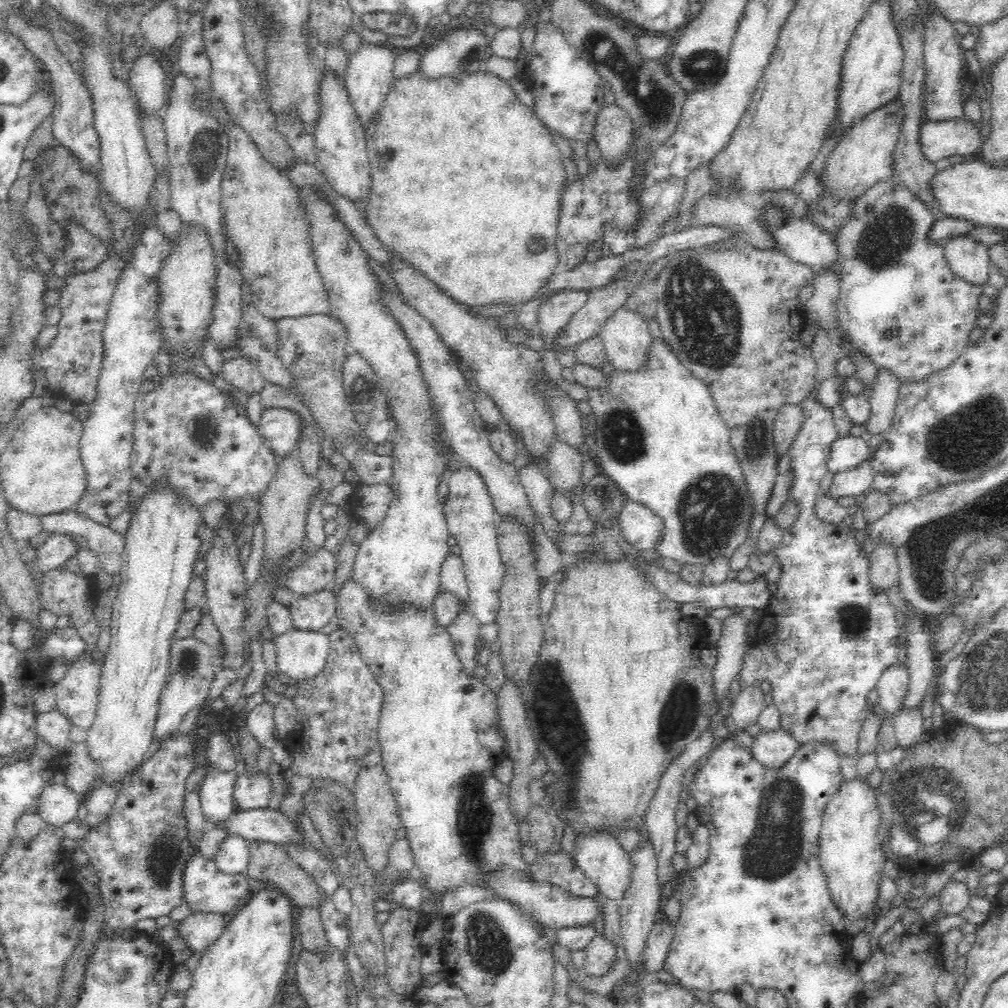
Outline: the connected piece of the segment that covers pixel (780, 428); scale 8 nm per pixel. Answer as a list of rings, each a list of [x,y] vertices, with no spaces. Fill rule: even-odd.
[[[784,403],[777,412],[774,425],[774,442],[778,456],[789,451],[803,423],[800,403]]]

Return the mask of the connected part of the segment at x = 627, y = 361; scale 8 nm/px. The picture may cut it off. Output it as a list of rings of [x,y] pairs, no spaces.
[[[625,306],[614,309],[599,326],[597,337],[602,341],[607,360],[615,368],[636,370],[646,362],[645,350],[652,340],[647,318],[638,312],[628,310]]]

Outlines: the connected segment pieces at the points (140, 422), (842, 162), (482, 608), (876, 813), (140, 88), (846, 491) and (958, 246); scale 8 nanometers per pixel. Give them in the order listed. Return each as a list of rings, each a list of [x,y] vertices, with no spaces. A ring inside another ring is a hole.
[[[160,350],[158,354],[154,355],[153,359],[154,360],[152,360],[151,366],[157,368],[162,377],[161,379],[156,380],[154,386],[146,386],[135,400],[135,423],[133,426],[132,448],[129,456],[129,459],[131,460],[131,471],[133,474],[130,488],[130,504],[128,504],[129,508],[120,513],[119,516],[109,524],[112,529],[122,534],[124,534],[125,530],[128,528],[128,521],[130,520],[130,516],[132,516],[132,508],[134,508],[133,504],[139,499],[139,496],[142,493],[147,491],[147,488],[155,481],[156,477],[159,479],[162,475],[164,475],[164,477],[168,477],[168,481],[170,481],[170,483],[174,483],[176,487],[184,488],[184,490],[186,490],[186,497],[194,499],[194,503],[198,503],[199,508],[203,510],[206,505],[214,500],[224,500],[226,503],[230,503],[234,499],[245,500],[246,503],[254,500],[254,496],[260,496],[260,494],[266,490],[272,475],[274,475],[277,471],[278,461],[274,458],[270,449],[264,446],[262,437],[259,435],[255,425],[250,422],[244,406],[234,402],[234,400],[226,395],[224,391],[216,388],[216,386],[212,383],[210,384],[201,379],[196,374],[177,373],[175,375],[167,376],[172,362],[165,350]]]
[[[896,98],[856,120],[825,158],[826,162],[817,178],[822,194],[825,192],[833,200],[855,200],[870,186],[892,176],[892,153],[900,132],[902,117],[902,107]]]
[[[460,465],[452,471],[448,498],[443,501],[443,505],[448,530],[461,547],[459,557],[469,588],[468,606],[481,626],[491,624],[499,607],[499,590],[505,569],[497,545],[497,525],[501,516],[495,511],[484,477],[470,465]]]
[[[867,778],[842,780],[838,790],[825,802],[818,835],[819,863],[828,877],[832,901],[840,907],[848,922],[862,916],[877,916],[874,904],[878,899],[877,888],[888,852],[881,849],[877,836],[881,825],[881,810],[875,791]]]
[[[138,54],[130,65],[129,81],[134,97],[142,109],[162,112],[165,108],[169,88],[166,87],[164,67],[150,54]]]
[[[858,464],[850,470],[834,473],[828,494],[834,499],[843,496],[863,497],[872,489],[873,470],[870,464]]]
[[[971,234],[954,236],[945,245],[945,258],[951,270],[967,281],[986,284],[989,248]]]

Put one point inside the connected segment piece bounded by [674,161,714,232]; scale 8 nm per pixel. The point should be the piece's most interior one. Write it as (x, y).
(699, 181)

